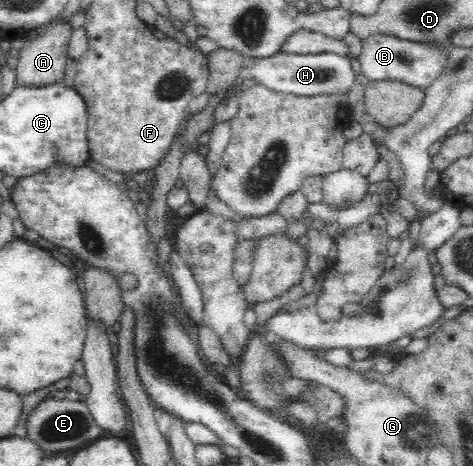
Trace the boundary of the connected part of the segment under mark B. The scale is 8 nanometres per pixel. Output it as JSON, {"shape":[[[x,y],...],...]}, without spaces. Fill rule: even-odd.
{"shape":[[[373,33],[371,38],[362,40],[362,44],[363,49],[358,60],[361,63],[362,74],[369,81],[393,80],[408,86],[417,86],[423,91],[439,78],[449,54],[443,47],[437,47],[437,44],[400,40],[389,33]]]}

